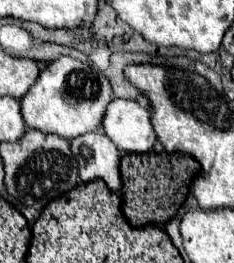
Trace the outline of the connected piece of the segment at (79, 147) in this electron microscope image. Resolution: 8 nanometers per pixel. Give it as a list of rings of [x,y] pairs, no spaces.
[[[100,128],[70,140],[70,150],[78,160],[78,176],[82,182],[100,178],[106,182],[110,192],[120,192],[120,152]]]

